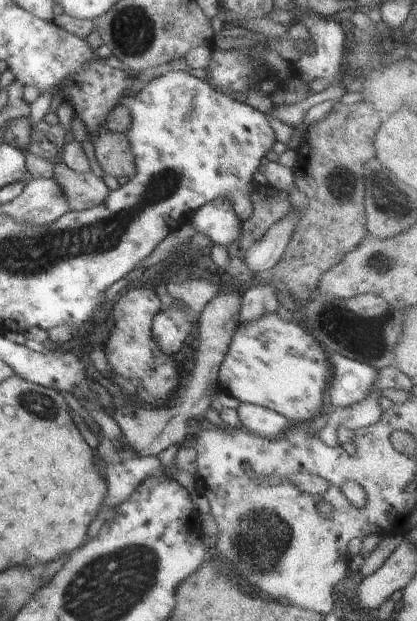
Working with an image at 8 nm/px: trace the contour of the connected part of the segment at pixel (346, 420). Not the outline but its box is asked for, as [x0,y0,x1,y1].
[316,393,383,447]

